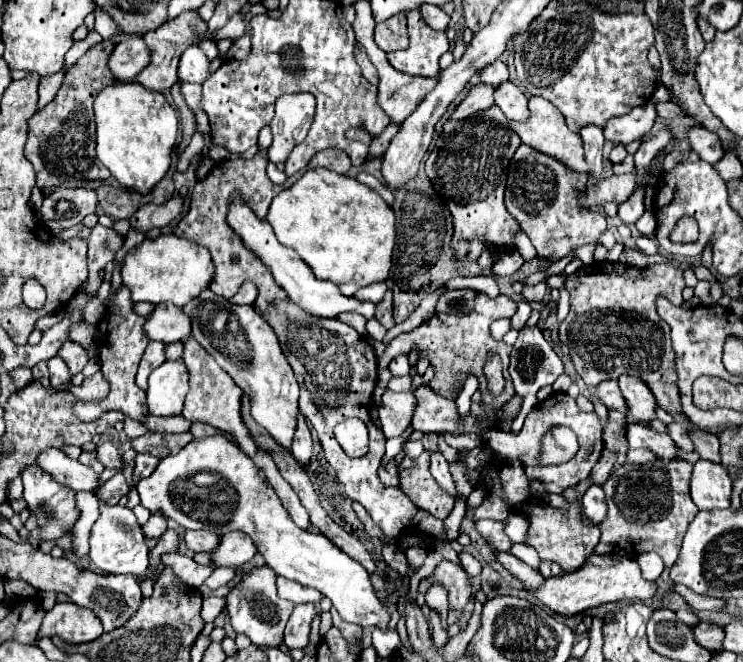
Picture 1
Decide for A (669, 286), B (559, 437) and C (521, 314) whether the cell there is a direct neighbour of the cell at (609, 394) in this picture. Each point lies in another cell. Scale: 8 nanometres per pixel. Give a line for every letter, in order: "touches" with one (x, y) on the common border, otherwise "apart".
A: touches (598, 397)
B: apart
C: apart

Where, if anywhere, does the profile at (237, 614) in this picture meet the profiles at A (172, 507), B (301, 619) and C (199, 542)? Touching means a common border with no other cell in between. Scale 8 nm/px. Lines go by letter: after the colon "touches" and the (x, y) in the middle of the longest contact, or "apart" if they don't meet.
A: touches (271, 569)
B: touches (286, 622)
C: apart

